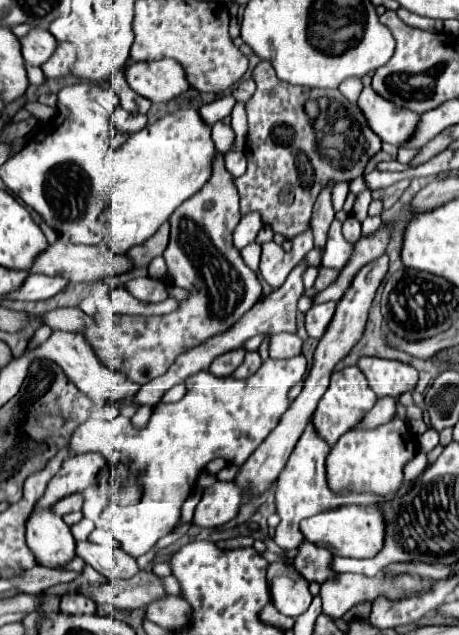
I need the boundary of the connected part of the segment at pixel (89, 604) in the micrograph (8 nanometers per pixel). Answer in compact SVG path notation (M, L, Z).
M66 593L60 601L60 611L68 615L92 615L96 613L96 603L80 593Z

